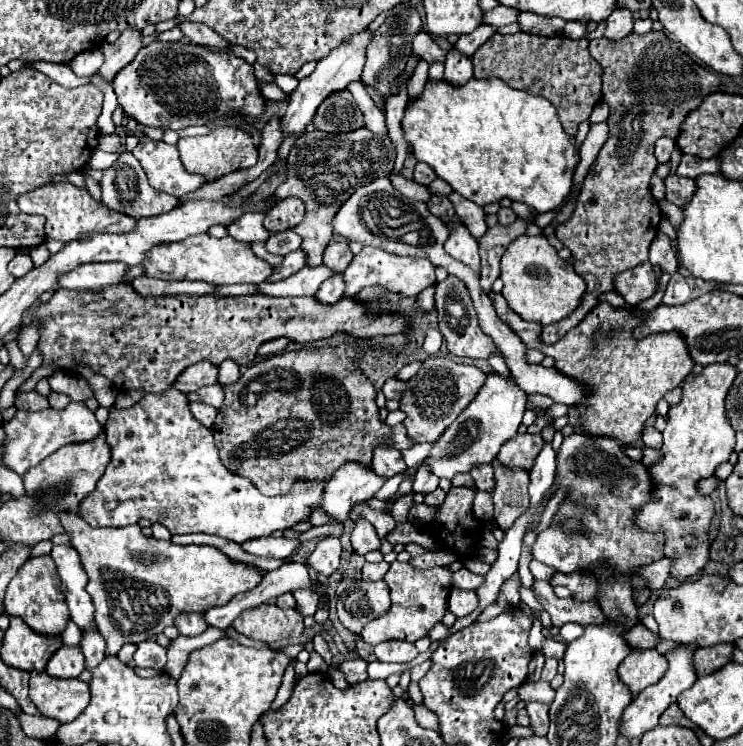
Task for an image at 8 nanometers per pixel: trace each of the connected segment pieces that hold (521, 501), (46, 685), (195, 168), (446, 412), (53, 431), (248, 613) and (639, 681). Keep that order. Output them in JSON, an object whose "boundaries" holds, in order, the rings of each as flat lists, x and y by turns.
{"boundaries":[[[495,460,493,468,497,472,497,488,493,492,495,522,501,530,509,530,529,506,529,474,521,472,519,468,517,472,505,472,505,468,501,468,501,464]],[[35,672,29,682,29,698,43,716,67,724,89,706,91,694,81,680,57,680,45,672]],[[213,128,211,134,207,136,197,136,197,138,181,138,179,144,179,156,187,172,203,176,207,182,215,182,221,176,251,168,257,162,257,148,253,144,253,136,239,130,239,128]],[[427,358,419,372,407,380,405,394,401,396,401,410,407,414,405,428,407,436,419,442,435,442,453,422,455,418,473,402,481,386,485,384,485,374,475,366,463,366,449,358]],[[71,402,65,410,47,408,41,412,17,412,13,420,3,424,7,432,7,444,5,444,5,466,23,476,29,468,37,466,41,460,51,456,55,450,59,450,65,444,75,442,87,442,99,436,101,424,97,422,95,414,81,402]],[[261,604,243,610,231,626,235,632,253,640,285,642,301,636,303,616,297,610,283,610,273,604]],[[632,649,628,656,619,664,619,678,629,686,633,694,639,694,647,686,661,680,667,670,665,656,655,649]]]}

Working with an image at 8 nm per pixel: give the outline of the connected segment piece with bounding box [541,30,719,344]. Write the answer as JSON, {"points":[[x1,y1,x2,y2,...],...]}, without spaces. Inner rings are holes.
{"points":[[651,30,649,34,631,32,629,36,625,36,625,40,617,40,617,42,597,38,597,40,589,42,589,50,591,50,591,56,603,68,603,74,601,74,603,102,607,102,609,110,611,110,609,120,607,120,609,138,603,144,595,164,591,166,591,170,583,182,573,216,557,228,557,238,559,238,559,242,563,242,563,246,567,246,571,250,573,270,585,280,587,292,585,292,585,300,581,300,581,308,577,308,577,312,573,312,573,316,567,316,565,320,561,320,561,324,549,324,549,328,543,328,543,332,541,332,543,344,555,344,573,326,577,326,587,316,587,312,599,304,599,300,597,300,599,294,613,290,613,276,617,276,617,272,635,268,637,264,647,260,649,246,651,246,651,242,659,230,659,222,661,222,661,208,651,194,651,176,657,168,657,158,653,156,653,144,661,136,677,138,679,126,685,120,685,116,689,112,693,112,693,108,697,108,707,94,719,92,717,74,699,66,691,58,687,48,683,44,677,44,675,40,671,40,665,32,657,32,657,30]]}

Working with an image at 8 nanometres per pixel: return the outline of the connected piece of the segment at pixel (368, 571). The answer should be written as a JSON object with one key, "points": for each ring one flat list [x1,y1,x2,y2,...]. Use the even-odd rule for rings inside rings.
{"points":[[385,560,379,562,379,564,365,562,365,566,363,566,363,578,365,580,381,580,387,570,389,570,389,564]]}

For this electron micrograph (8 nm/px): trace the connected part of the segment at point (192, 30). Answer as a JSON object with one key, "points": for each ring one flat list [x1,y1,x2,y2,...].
{"points":[[185,22,185,24,181,24,181,30,193,44,199,44,199,46,217,46,217,48,229,48,231,46,217,32,213,32,209,26,203,26,203,24]]}

